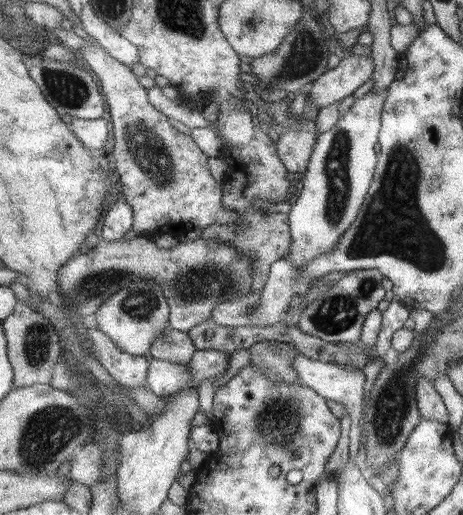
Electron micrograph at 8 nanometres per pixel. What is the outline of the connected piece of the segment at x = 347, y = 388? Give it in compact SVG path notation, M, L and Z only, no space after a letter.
M298 354L293 357L291 361L291 367L293 367L294 373L297 375L297 379L300 384L304 384L306 387L312 388L318 395L321 395L324 399L330 399L330 401L336 401L343 405L347 411L347 416L352 419L352 427L350 427L350 445L348 449L356 449L358 447L358 419L360 417L360 409L362 405L362 386L364 383L364 374L362 371L347 370L344 366L334 366L334 363L314 361L305 355Z

